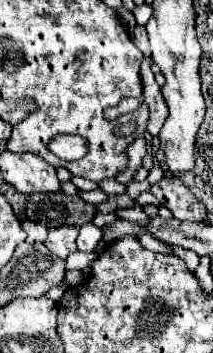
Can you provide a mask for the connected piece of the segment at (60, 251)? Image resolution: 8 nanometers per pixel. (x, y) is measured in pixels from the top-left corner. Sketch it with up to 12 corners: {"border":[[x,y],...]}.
{"border":[[78,227],[50,229],[46,247],[60,259],[76,251]]}

